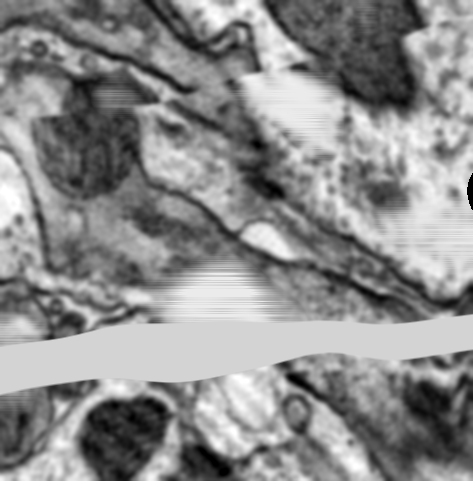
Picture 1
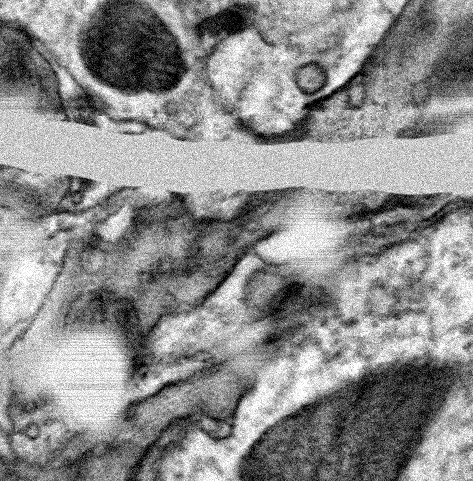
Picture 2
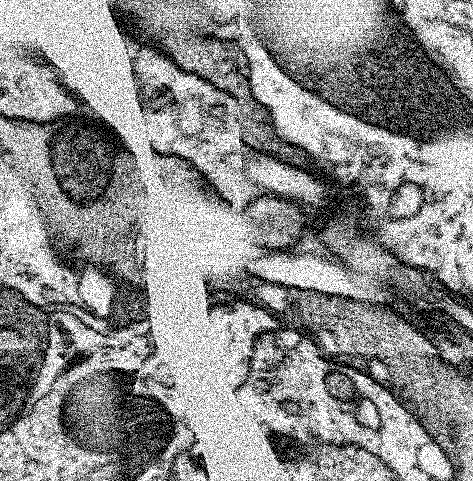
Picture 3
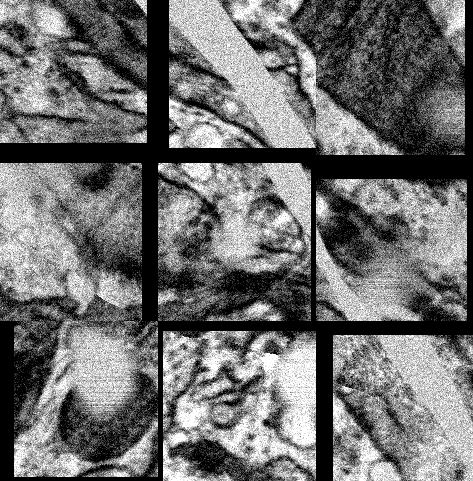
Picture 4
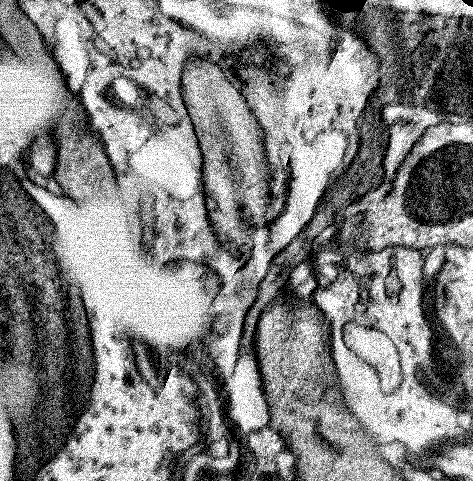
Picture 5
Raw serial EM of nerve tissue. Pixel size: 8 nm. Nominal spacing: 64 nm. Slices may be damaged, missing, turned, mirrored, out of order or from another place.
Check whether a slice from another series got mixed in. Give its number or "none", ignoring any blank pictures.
none

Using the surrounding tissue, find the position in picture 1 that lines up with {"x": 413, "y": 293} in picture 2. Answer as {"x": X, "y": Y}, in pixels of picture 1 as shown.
{"x": 384, "y": 192}

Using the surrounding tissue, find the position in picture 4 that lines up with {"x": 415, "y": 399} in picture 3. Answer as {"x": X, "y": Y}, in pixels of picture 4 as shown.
{"x": 372, "y": 414}

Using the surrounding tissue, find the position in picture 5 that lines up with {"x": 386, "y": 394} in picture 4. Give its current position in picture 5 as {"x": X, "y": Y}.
{"x": 313, "y": 378}

